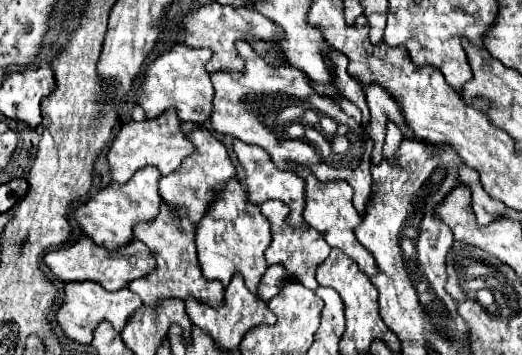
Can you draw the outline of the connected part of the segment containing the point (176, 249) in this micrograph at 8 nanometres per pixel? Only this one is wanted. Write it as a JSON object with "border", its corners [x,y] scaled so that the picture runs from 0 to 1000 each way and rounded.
{"border":[[[310,572],[307,606],[291,628],[264,628],[261,634],[261,673],[280,685],[299,730],[299,763],[284,780],[257,786],[245,814],[253,814],[276,859],[303,865],[314,842],[345,842],[356,848],[360,837],[372,837],[375,848],[402,859],[402,865],[425,865],[429,859],[429,808],[418,792],[395,792],[387,780],[375,690],[372,690],[372,639],[356,617],[337,617],[330,606],[330,583]]]}

